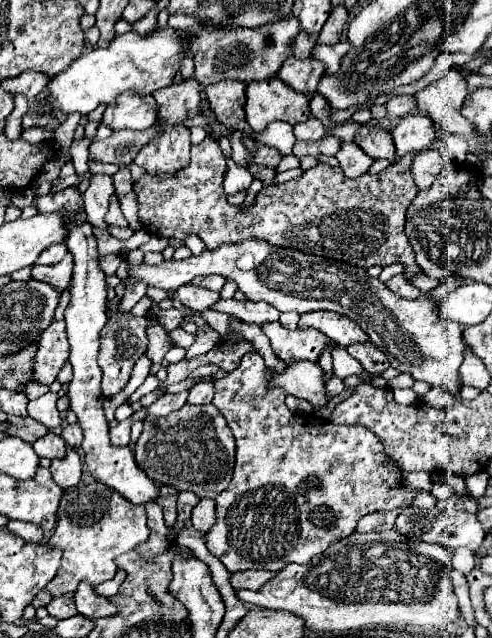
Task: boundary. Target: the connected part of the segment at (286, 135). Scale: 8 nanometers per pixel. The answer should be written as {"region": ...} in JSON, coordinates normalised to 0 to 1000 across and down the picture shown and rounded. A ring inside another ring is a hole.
{"region":[[[555,191],[547,194],[535,207],[514,210],[514,216],[526,226],[543,226],[543,229],[559,229],[567,238],[575,235],[575,245],[591,241],[591,232],[600,226],[600,210],[596,210],[596,197],[583,191]]]}

